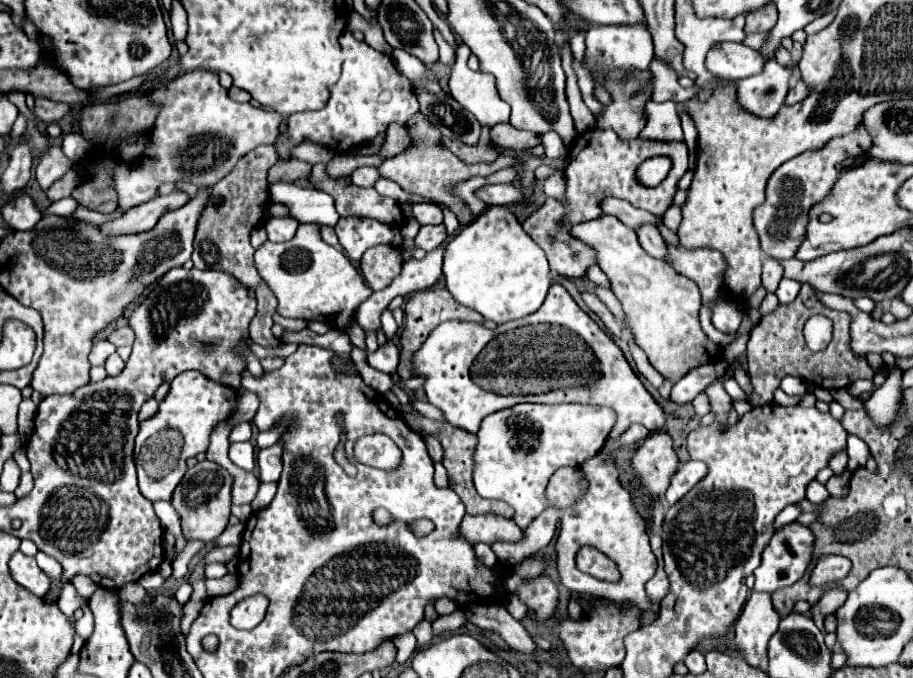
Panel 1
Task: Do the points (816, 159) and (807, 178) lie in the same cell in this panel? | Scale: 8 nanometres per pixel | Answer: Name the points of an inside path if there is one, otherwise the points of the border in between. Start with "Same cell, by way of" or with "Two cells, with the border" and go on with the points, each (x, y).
Same cell, by way of (811, 169)

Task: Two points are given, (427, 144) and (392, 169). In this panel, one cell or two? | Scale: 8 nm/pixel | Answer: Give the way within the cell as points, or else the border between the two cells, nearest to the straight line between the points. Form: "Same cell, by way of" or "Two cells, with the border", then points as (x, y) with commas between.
Same cell, by way of (411, 161)

